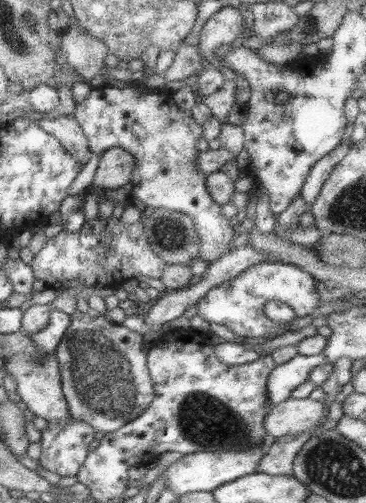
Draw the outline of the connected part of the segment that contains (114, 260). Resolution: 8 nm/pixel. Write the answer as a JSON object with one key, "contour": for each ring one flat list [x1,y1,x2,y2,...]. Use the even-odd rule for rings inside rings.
{"contour":[[97,214,94,219,88,219,76,233,60,231,54,237,46,239,45,245,32,257,26,270,32,273,34,279,44,282,52,290,115,290,137,275,157,280,162,276,166,265,148,245,142,233,142,221,125,225,120,219]]}

